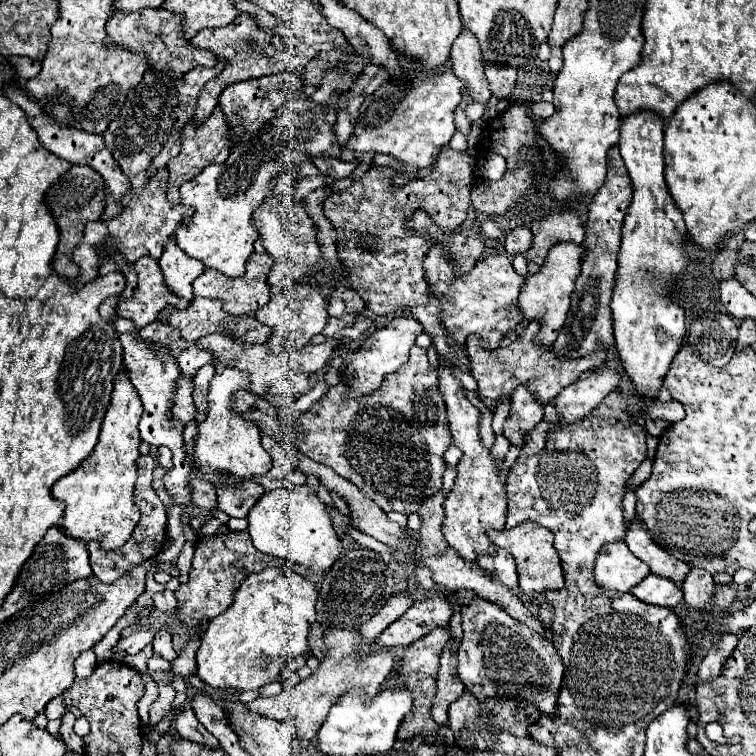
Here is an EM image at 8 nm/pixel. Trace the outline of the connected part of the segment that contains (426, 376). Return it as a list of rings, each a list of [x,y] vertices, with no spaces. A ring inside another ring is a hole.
[[[413,346],[411,358],[397,372],[387,374],[381,388],[373,394],[357,396],[347,386],[333,386],[323,400],[313,404],[301,416],[303,444],[297,446],[307,458],[333,468],[339,476],[359,486],[383,510],[397,510],[401,514],[417,512],[421,500],[441,490],[445,472],[445,450],[449,448],[449,428],[445,402],[437,384],[437,370],[427,360],[427,350]]]

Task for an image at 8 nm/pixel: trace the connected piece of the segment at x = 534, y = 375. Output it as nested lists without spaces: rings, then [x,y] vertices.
[[[533,320],[527,324],[523,334],[515,342],[511,342],[509,346],[495,348],[495,350],[485,350],[481,348],[481,340],[477,340],[477,336],[467,336],[467,356],[471,362],[471,372],[479,384],[477,394],[489,408],[495,408],[503,396],[509,396],[515,390],[515,386],[525,384],[525,382],[531,384],[531,392],[535,394],[535,400],[547,404],[565,386],[573,384],[581,376],[581,372],[599,368],[607,358],[607,350],[597,348],[593,356],[579,356],[579,358],[567,360],[565,356],[559,356],[559,352],[555,352],[553,346],[535,342],[539,328],[541,328],[541,320]]]

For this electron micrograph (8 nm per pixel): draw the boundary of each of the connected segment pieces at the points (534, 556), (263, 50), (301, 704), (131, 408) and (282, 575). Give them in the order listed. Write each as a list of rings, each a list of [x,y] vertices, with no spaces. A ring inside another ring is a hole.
[[[527,520],[527,522],[521,522],[519,526],[507,530],[493,530],[489,532],[489,538],[495,546],[499,548],[505,548],[507,552],[513,554],[515,562],[517,562],[517,574],[519,574],[519,584],[521,584],[521,590],[527,594],[527,596],[535,596],[535,594],[541,594],[543,590],[555,590],[555,588],[563,588],[563,568],[561,568],[561,558],[557,556],[557,550],[553,548],[553,534],[539,526],[537,522],[533,520]]]
[[[241,14],[239,18],[235,18],[229,26],[225,28],[205,28],[201,30],[197,36],[191,38],[193,46],[201,46],[207,50],[213,50],[217,56],[225,58],[225,70],[211,80],[197,102],[197,110],[195,110],[195,120],[201,122],[203,118],[207,118],[217,104],[219,94],[233,82],[243,82],[243,80],[251,80],[251,78],[261,78],[261,76],[269,76],[269,74],[277,74],[283,70],[301,70],[305,68],[305,64],[315,58],[319,52],[329,52],[333,50],[333,44],[305,44],[305,42],[297,42],[297,46],[289,46],[285,36],[273,36],[267,30],[257,26],[257,20],[251,14]]]
[[[331,630],[325,634],[325,646],[327,654],[321,666],[307,678],[301,680],[293,690],[287,692],[287,696],[259,696],[253,702],[249,702],[249,710],[289,722],[297,728],[297,734],[303,742],[309,742],[317,736],[321,724],[325,722],[325,716],[329,714],[329,708],[337,702],[339,696],[343,696],[347,690],[355,686],[363,686],[369,694],[375,694],[379,686],[387,680],[391,670],[395,668],[395,652],[385,650],[379,652],[375,658],[375,652],[371,652],[361,642],[361,634],[357,630]],[[371,656],[371,660],[367,660]]]
[[[127,368],[117,374],[115,388],[111,394],[111,404],[101,424],[99,442],[93,452],[69,474],[65,474],[53,486],[53,496],[67,504],[61,528],[67,536],[81,540],[99,540],[105,550],[121,548],[129,538],[141,512],[133,504],[135,480],[137,480],[137,458],[139,454],[139,420],[143,416],[141,400],[133,382],[129,380]]]
[[[267,568],[257,574],[249,574],[233,596],[233,604],[221,614],[209,620],[201,636],[201,646],[197,650],[197,676],[213,688],[231,690],[259,690],[263,684],[277,682],[285,666],[295,670],[307,664],[311,648],[307,644],[309,626],[315,622],[317,588],[305,576],[287,572],[283,568]]]

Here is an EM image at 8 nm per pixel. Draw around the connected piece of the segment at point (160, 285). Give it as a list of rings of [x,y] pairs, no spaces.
[[[143,256],[141,260],[137,260],[135,270],[139,276],[137,292],[129,300],[117,304],[117,314],[133,320],[137,328],[153,322],[167,304],[173,304],[181,310],[191,304],[189,300],[181,300],[179,296],[173,296],[173,292],[169,292],[169,286],[161,276],[159,260],[153,260],[153,256]]]

